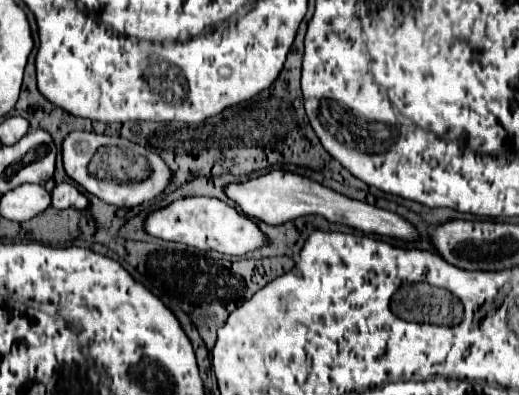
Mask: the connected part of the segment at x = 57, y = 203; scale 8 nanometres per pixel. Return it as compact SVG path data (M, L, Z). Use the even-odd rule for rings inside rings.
M67 182L57 184L51 194L53 194L53 206L61 208L61 210L63 208L85 208L89 204L87 196L79 188L75 188L73 184L67 184Z

